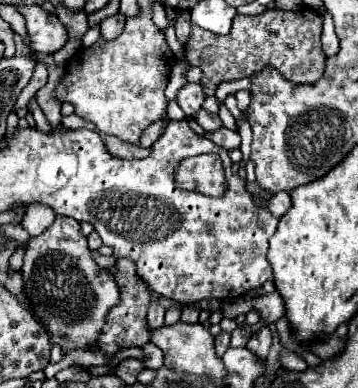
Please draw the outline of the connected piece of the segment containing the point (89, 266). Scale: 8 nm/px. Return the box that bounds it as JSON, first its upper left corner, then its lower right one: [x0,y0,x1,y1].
[20,215,120,353]

